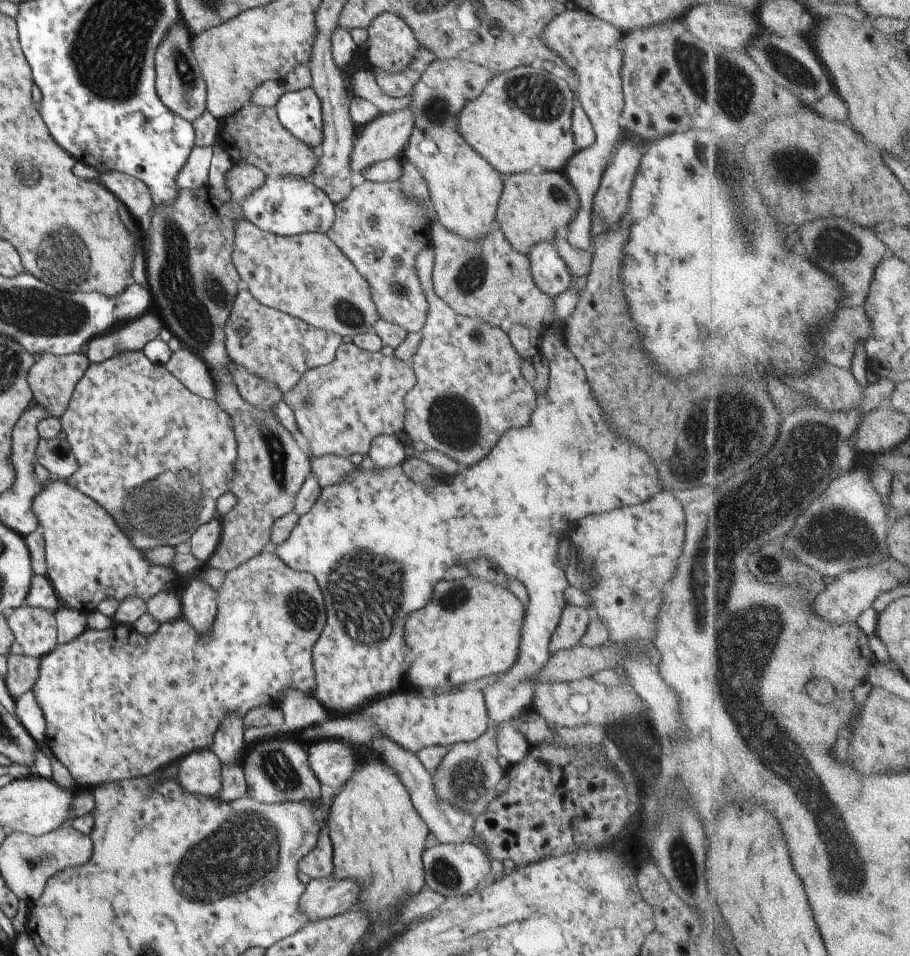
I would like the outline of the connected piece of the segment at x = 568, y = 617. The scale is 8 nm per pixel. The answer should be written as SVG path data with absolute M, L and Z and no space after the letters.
M566 604L550 637L550 654L573 649L581 642L582 634L591 621L590 611L584 607Z

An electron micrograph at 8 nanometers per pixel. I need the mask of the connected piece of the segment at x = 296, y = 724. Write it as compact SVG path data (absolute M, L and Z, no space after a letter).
M284 690L279 706L283 709L285 724L280 727L283 734L299 732L318 722L326 722L328 712L314 702L314 698L302 690Z

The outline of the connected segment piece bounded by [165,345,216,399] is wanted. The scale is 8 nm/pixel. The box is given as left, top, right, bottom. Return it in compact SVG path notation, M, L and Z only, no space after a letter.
M185 345L171 352L165 367L194 394L207 399L216 398L215 382L207 365Z

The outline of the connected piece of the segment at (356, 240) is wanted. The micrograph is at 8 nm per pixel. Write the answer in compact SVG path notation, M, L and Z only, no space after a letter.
M357 180L352 192L344 200L335 204L335 219L326 233L340 248L340 252L366 278L372 292L372 302L376 304L380 320L401 326L407 333L420 333L427 320L429 304L420 284L415 262L419 252L434 237L424 202L420 202L420 198L416 200L406 198L397 181L380 184Z

